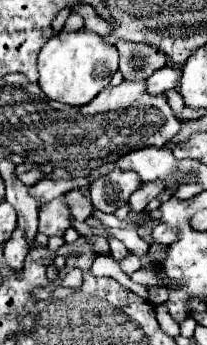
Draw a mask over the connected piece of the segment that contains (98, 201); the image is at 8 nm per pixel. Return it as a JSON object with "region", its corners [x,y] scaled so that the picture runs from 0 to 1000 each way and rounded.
{"region":[[[541,490],[522,507],[464,519],[435,536],[435,577],[454,606],[551,617],[570,600],[618,588],[618,571],[676,542],[676,519],[638,496]]]}

